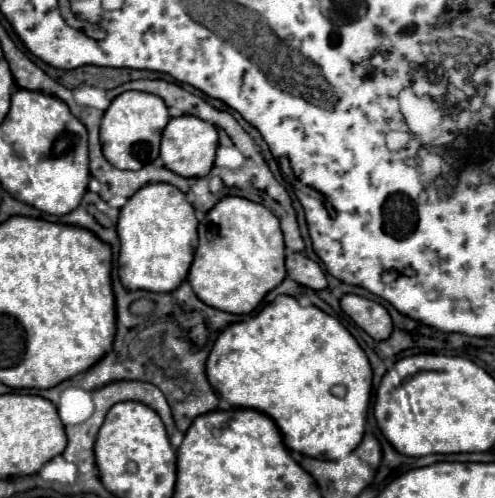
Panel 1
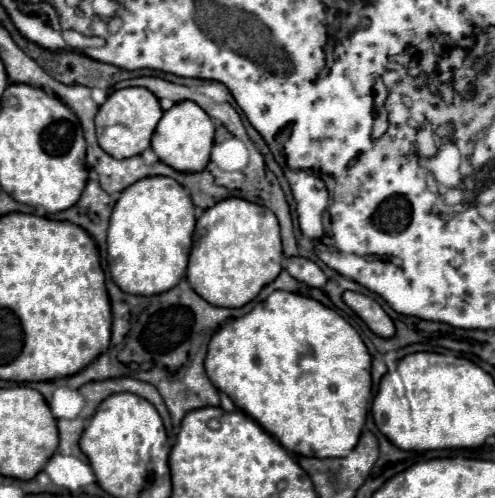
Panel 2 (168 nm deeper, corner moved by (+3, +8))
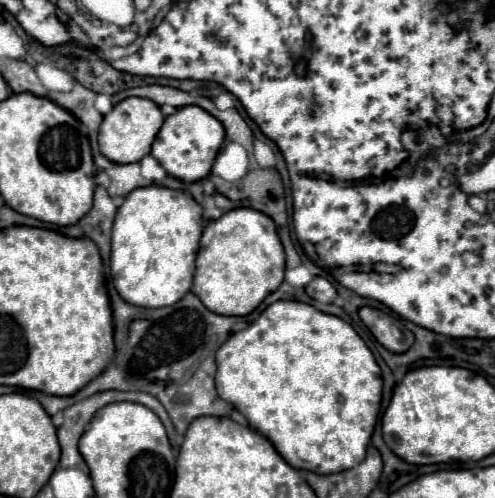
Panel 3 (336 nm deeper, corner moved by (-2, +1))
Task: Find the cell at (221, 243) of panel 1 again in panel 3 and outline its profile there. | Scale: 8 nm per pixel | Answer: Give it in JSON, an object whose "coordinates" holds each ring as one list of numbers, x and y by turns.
{"coordinates":[[231,209,203,231,191,291,217,315,249,315,283,283,283,273,285,253,273,219,255,209]]}

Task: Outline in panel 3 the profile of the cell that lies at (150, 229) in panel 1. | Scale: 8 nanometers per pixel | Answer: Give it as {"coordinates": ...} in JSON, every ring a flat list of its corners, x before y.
{"coordinates":[[149,185,131,191,117,209,111,235,111,277,117,293,137,307,169,307,191,289,199,239,201,205,183,191]]}

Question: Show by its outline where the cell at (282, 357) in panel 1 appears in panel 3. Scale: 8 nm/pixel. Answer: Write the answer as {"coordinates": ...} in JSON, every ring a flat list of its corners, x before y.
{"coordinates":[[275,301,273,305,269,305,263,315,251,323,247,329,233,333,219,349,217,349,217,375,215,375,215,385,217,385,217,393,221,395,221,399,225,399,227,403,231,403,247,421,249,425,259,431,263,437,267,437,277,453,295,469,305,469,305,471,313,471,319,475,329,475,329,473,339,473,345,469,351,469,355,465,359,465,365,459,367,445,371,441,377,417,379,417,379,409,381,409,381,369,373,357,373,353,369,351,369,347,365,345,365,341,357,335,357,331,345,323,343,319,335,317,335,315,327,315,321,313,319,309,307,305,307,303,299,303,299,301]]}

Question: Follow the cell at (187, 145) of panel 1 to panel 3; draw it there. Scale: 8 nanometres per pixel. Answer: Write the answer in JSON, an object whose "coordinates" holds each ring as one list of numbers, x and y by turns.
{"coordinates":[[195,105,181,107,173,115,165,117,165,123,151,147,151,155,161,163,161,167,171,177,193,183,205,179,211,173,211,165,217,157,217,151,223,145,223,139,225,139,225,129,217,119,213,119,213,115]]}

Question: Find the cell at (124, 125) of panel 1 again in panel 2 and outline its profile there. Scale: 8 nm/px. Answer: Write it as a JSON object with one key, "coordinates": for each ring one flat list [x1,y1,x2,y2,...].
{"coordinates":[[122,88,110,94,110,98,100,106,96,114,96,134,98,144,116,160,132,158,142,154,146,148,150,148,152,132,162,118,162,108,156,96,148,92,146,88]]}

